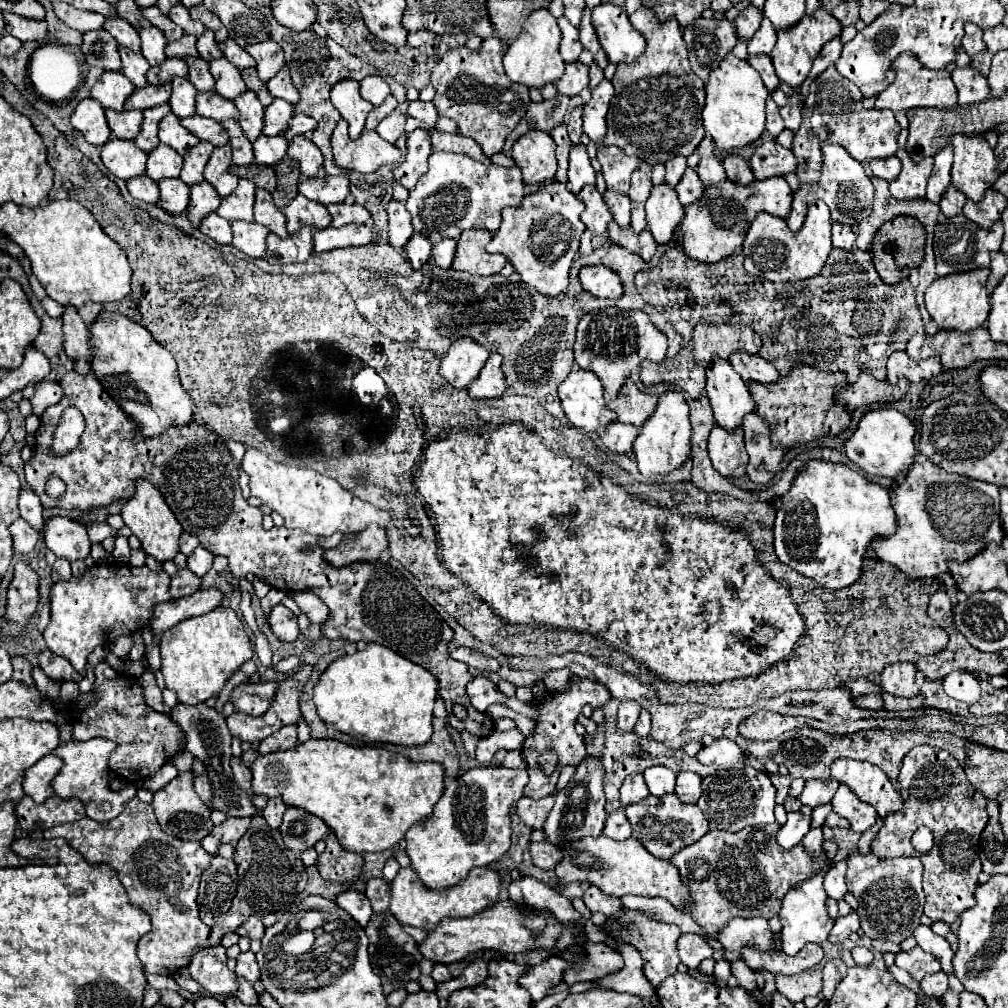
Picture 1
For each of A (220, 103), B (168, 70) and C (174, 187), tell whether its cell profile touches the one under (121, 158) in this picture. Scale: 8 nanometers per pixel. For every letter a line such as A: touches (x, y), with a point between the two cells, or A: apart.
A: apart
B: apart
C: apart

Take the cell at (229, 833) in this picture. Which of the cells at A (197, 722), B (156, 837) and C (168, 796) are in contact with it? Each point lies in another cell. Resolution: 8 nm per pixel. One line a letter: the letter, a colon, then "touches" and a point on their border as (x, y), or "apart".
A: touches (238, 817)
B: touches (205, 849)
C: touches (208, 833)

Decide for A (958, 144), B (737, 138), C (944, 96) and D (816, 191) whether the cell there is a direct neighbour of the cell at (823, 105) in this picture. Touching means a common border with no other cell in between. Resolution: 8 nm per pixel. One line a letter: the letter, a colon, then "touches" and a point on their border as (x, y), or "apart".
A: apart
B: apart
C: touches (884, 110)
D: touches (823, 159)

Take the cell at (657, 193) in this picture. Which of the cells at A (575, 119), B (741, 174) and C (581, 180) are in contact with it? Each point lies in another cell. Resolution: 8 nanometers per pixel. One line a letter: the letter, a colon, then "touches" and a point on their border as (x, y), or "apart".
A: apart
B: apart
C: apart

